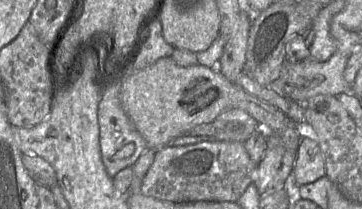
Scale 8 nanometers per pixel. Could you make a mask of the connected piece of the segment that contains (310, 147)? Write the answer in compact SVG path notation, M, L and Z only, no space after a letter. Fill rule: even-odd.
M308 133L300 141L290 185L305 185L326 176L325 158L318 141Z

